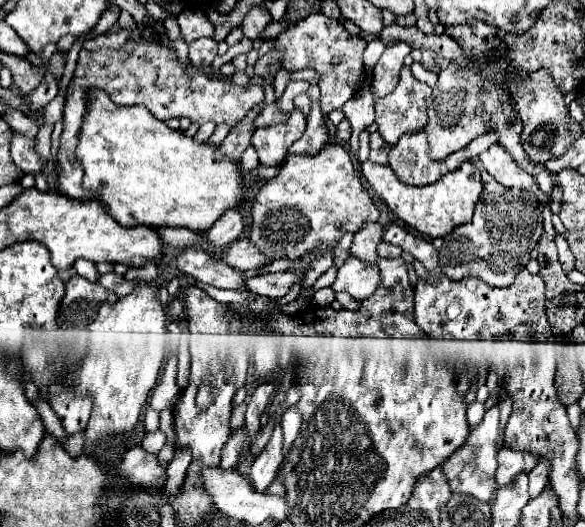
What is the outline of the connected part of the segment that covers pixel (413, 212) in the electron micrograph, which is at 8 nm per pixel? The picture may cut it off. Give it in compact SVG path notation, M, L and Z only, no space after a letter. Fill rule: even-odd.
M372 161L362 163L362 175L366 177L370 187L380 195L380 199L384 199L388 209L400 221L404 221L408 227L416 229L418 233L422 233L426 237L444 237L456 225L468 223L472 219L474 205L482 191L480 171L474 163L464 163L458 171L452 171L448 175L444 175L440 181L426 185L426 187L404 185L388 165L376 165ZM426 229L440 229L440 231L426 231Z

